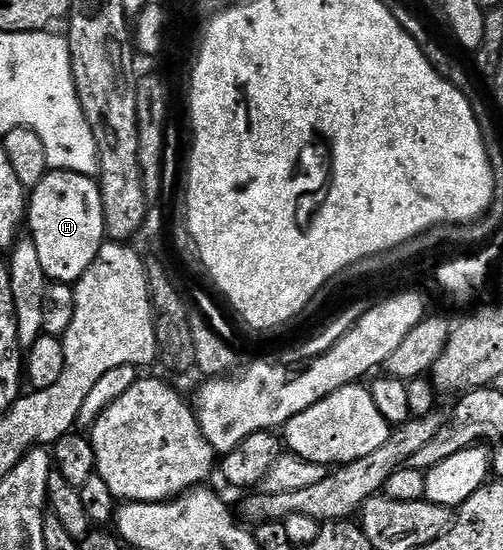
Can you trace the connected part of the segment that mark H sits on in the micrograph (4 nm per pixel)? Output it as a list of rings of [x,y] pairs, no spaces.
[[[50,171],[42,178],[40,185],[36,185],[28,195],[28,231],[29,238],[33,239],[36,245],[36,254],[40,257],[40,265],[44,265],[44,273],[47,280],[55,283],[77,284],[82,274],[90,268],[96,261],[96,257],[100,253],[103,243],[107,242],[106,226],[104,225],[104,205],[102,204],[102,194],[98,188],[97,182],[91,176],[81,175],[80,173],[72,173],[71,171]]]

